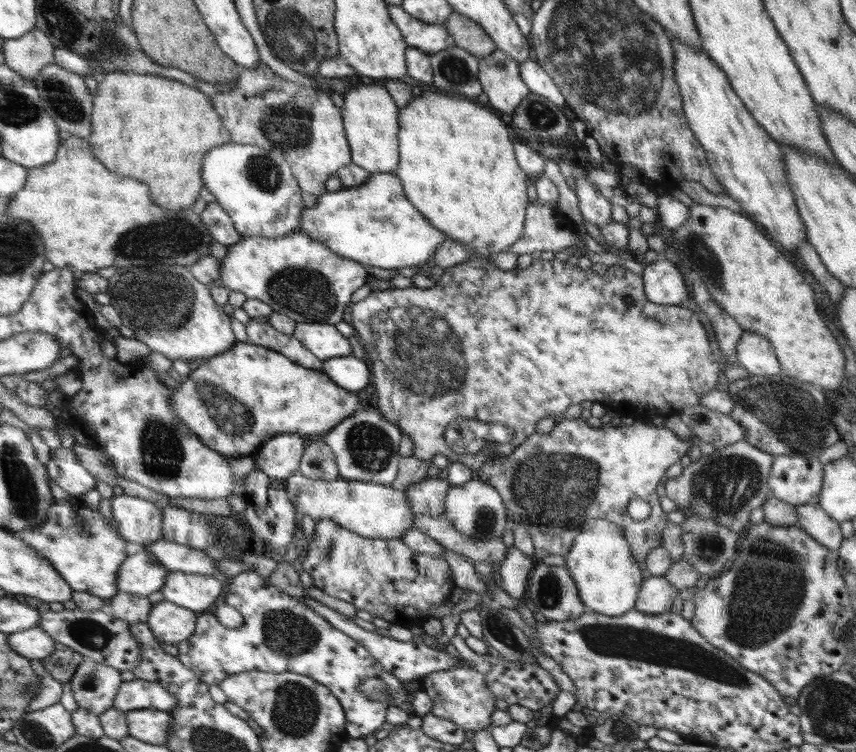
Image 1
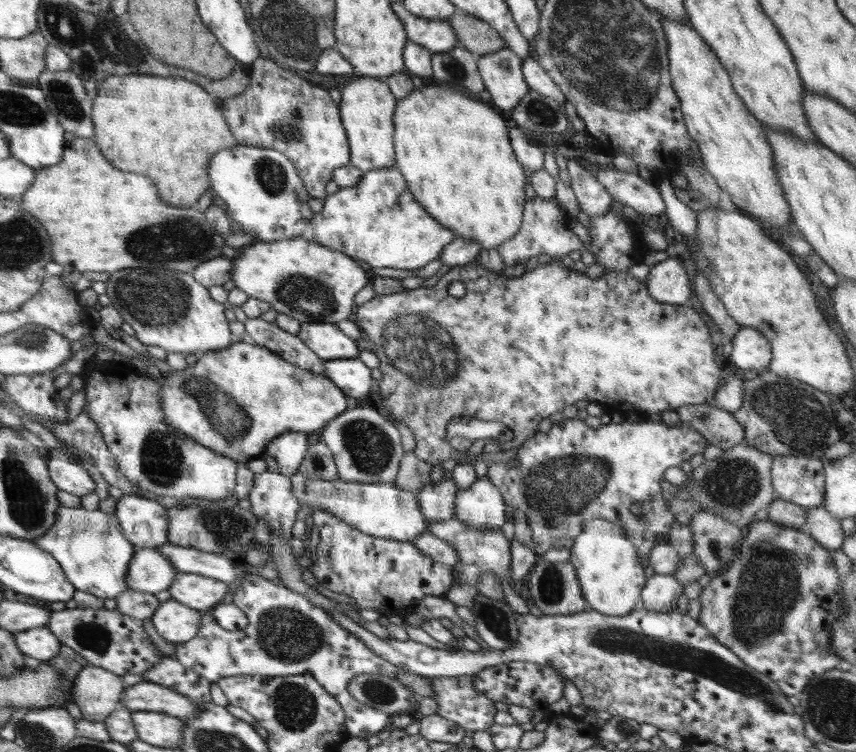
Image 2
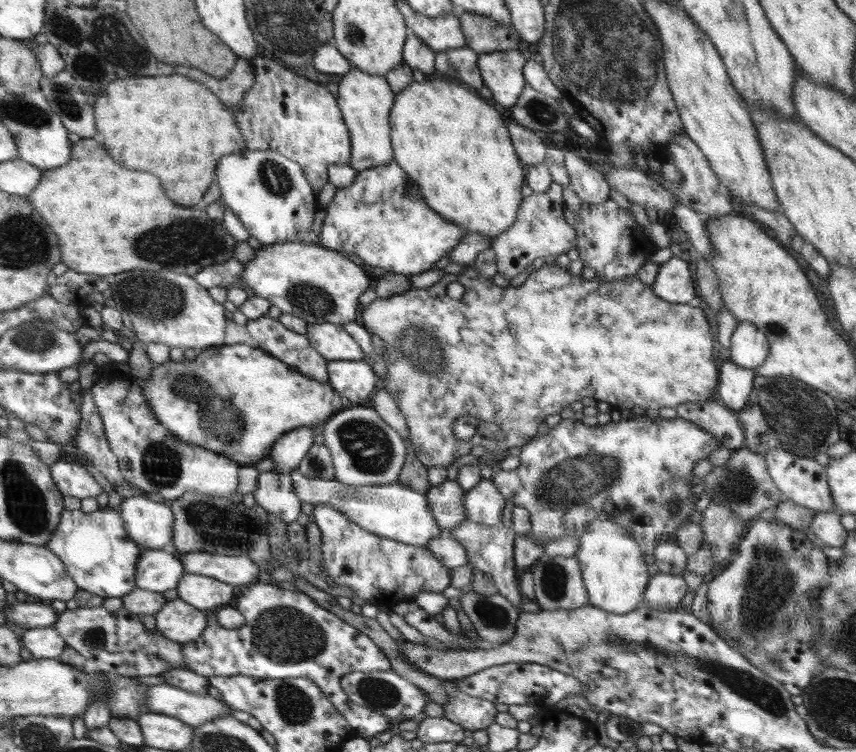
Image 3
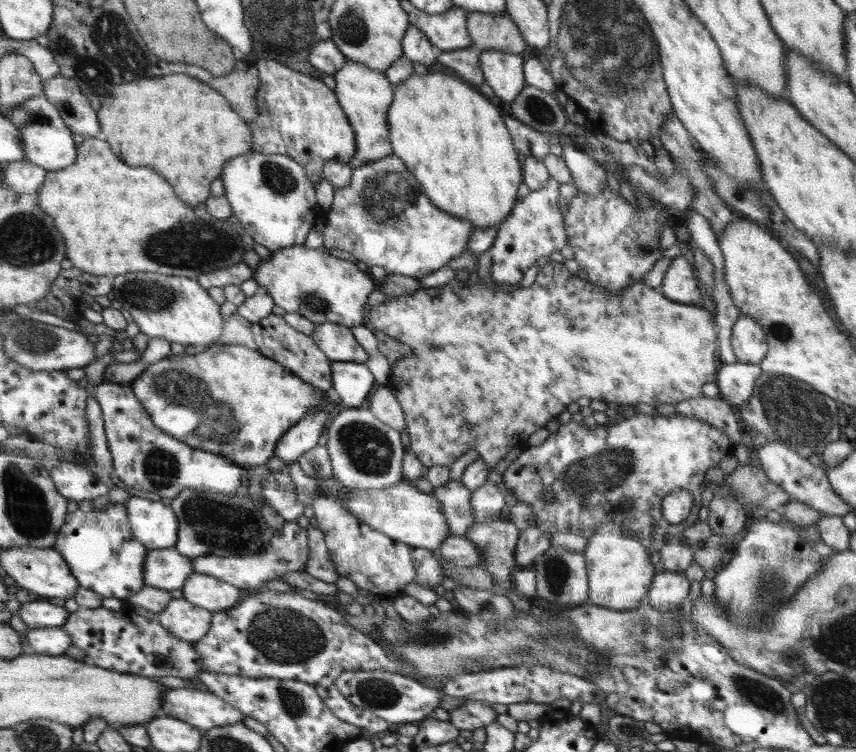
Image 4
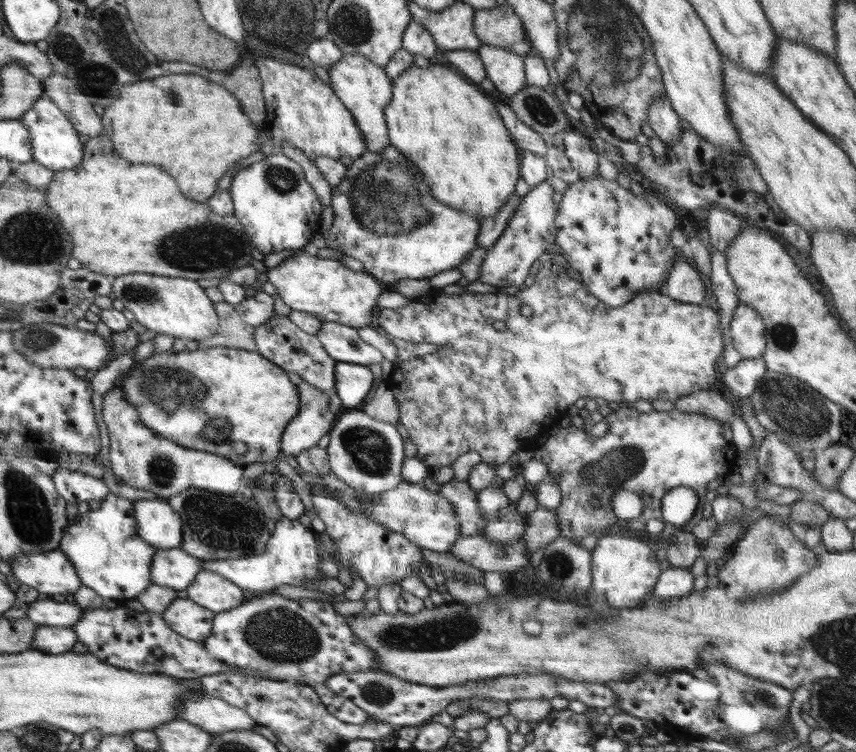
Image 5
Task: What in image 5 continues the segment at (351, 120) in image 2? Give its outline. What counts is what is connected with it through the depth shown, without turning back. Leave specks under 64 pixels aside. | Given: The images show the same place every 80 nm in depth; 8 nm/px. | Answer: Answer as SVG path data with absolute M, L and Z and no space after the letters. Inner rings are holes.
M344 54L338 64L328 70L330 85L338 93L340 100L346 105L364 132L367 152L378 152L391 146L387 129L386 110L394 98L394 82L386 73L386 69L374 64L369 58L359 54Z

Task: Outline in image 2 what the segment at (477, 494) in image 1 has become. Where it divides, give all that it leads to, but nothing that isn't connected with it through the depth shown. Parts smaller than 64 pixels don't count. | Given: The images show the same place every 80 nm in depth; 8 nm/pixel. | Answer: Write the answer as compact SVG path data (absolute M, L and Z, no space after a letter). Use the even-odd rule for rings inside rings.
M485 477L467 489L458 489L454 497L455 518L470 528L492 530L506 522L506 503L500 491Z

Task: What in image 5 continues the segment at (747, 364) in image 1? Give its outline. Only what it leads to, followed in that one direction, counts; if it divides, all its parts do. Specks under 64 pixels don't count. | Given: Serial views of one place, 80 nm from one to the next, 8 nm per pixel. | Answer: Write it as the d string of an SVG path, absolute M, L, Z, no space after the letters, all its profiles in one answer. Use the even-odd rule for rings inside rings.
M745 304L736 307L730 323L730 334L733 347L741 359L756 359L764 355L767 347L764 330L764 322L755 308Z

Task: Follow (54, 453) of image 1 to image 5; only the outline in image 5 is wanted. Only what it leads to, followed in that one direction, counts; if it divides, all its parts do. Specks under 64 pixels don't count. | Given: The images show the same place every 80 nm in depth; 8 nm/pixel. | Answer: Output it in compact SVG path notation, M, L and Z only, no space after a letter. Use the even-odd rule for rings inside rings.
M59 467L52 477L59 495L64 497L68 503L78 504L79 502L98 500L108 494L108 488L102 480L82 474L82 472L72 472L72 470Z

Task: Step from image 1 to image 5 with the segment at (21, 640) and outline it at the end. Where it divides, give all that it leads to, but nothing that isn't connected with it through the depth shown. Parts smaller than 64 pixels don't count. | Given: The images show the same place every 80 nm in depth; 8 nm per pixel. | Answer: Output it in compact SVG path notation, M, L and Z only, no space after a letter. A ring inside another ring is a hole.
M39 627L31 648L54 655L70 652L76 642L72 627Z

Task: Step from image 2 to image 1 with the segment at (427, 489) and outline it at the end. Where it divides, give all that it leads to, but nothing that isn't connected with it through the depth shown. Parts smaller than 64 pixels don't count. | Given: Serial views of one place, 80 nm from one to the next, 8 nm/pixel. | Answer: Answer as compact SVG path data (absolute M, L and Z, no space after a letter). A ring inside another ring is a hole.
M427 478L407 486L405 492L414 513L440 517L443 513L445 494L452 484L448 480Z

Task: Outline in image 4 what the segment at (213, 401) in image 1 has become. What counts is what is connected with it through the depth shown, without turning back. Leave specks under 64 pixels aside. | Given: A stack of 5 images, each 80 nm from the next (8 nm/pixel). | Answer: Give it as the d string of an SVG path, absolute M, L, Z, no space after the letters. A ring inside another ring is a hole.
M211 344L208 350L194 356L171 355L150 365L130 385L152 422L165 433L194 448L210 450L248 468L266 464L275 455L277 444L283 435L306 415L314 413L316 407L324 405L322 391L318 388L300 380L284 366L264 357L257 350L250 350L240 344ZM214 414L222 418L218 426L220 432L214 430L218 424Z

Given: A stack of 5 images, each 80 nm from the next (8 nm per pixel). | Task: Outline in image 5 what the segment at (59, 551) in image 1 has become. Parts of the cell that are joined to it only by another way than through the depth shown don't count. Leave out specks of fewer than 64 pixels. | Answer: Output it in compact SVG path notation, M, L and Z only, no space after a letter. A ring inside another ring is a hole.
M112 493L101 503L96 510L89 509L70 521L58 548L75 565L83 586L95 590L105 600L123 602L134 599L153 584L151 564L159 549L139 535L134 501Z

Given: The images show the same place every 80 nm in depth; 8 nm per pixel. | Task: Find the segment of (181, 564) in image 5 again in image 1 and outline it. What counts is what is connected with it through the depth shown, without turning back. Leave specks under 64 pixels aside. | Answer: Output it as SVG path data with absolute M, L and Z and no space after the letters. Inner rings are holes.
M146 550L127 556L118 572L119 591L148 596L165 585L169 572Z

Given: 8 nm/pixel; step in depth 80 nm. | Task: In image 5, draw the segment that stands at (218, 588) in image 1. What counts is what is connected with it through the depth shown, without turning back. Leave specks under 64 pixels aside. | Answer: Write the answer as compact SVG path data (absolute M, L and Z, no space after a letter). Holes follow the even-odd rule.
M211 570L199 572L185 589L190 600L215 614L237 608L245 601L245 590Z

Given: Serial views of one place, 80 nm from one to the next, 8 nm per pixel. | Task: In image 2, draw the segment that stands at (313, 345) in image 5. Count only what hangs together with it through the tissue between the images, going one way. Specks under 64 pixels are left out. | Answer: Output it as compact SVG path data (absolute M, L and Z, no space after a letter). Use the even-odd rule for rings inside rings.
M260 317L249 318L245 321L246 333L256 345L268 348L282 360L310 372L310 374L325 374L326 362L316 356L306 347L300 338L280 329L276 323L268 323Z

